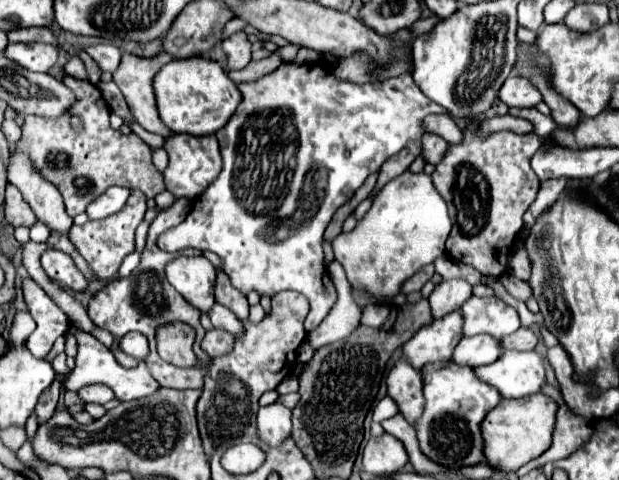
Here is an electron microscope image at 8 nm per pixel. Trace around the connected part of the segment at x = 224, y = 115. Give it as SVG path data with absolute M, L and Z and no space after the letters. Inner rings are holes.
M205 57L173 59L153 77L153 91L161 121L173 133L209 135L219 131L241 103L237 85L227 77L225 69Z

